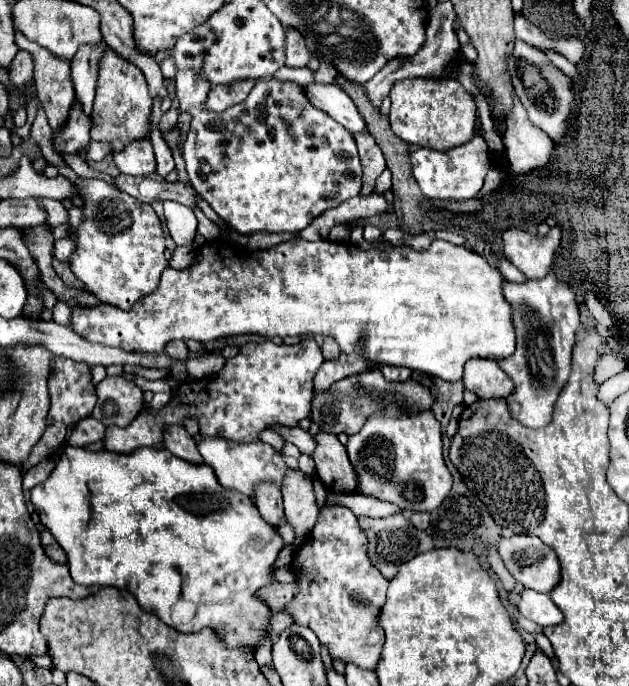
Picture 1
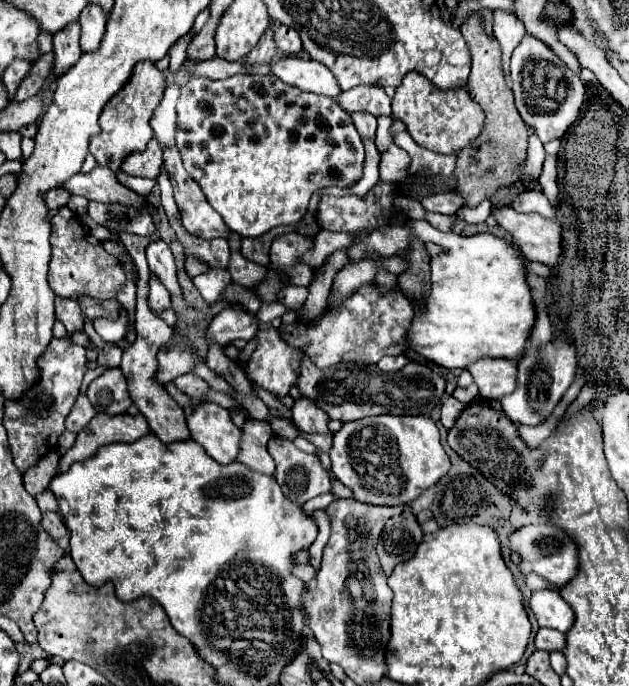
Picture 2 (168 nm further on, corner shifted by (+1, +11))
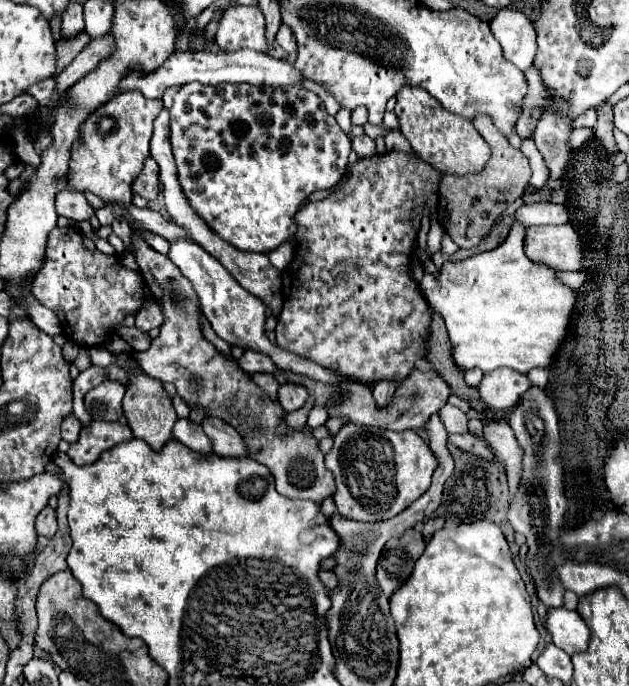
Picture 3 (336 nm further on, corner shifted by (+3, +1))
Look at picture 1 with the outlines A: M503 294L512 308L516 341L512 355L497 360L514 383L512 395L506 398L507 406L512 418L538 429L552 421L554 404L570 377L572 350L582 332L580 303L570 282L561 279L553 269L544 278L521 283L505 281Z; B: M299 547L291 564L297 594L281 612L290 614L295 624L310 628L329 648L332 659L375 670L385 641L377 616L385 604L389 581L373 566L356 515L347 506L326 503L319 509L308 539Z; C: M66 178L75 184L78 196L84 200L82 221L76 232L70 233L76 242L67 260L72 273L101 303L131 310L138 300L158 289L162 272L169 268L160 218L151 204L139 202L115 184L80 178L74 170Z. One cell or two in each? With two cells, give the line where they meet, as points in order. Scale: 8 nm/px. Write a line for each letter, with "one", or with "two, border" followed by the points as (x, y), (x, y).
A: one
B: one
C: one

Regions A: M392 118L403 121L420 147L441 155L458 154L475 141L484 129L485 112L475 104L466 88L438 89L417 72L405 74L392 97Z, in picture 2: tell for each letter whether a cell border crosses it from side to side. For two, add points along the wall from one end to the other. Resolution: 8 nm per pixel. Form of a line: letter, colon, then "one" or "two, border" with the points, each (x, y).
A: one

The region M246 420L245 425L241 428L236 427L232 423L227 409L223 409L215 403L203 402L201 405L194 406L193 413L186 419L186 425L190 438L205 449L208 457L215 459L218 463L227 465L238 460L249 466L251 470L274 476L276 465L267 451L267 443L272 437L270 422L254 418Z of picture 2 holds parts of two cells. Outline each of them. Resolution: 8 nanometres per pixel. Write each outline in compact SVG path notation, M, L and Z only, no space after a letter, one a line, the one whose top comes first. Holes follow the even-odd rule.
M215 403L194 406L186 419L190 438L201 445L207 456L222 465L237 460L241 431L230 419L230 413Z
M248 418L241 426L241 437L237 460L258 473L274 476L275 462L267 451L267 443L272 437L270 422Z

